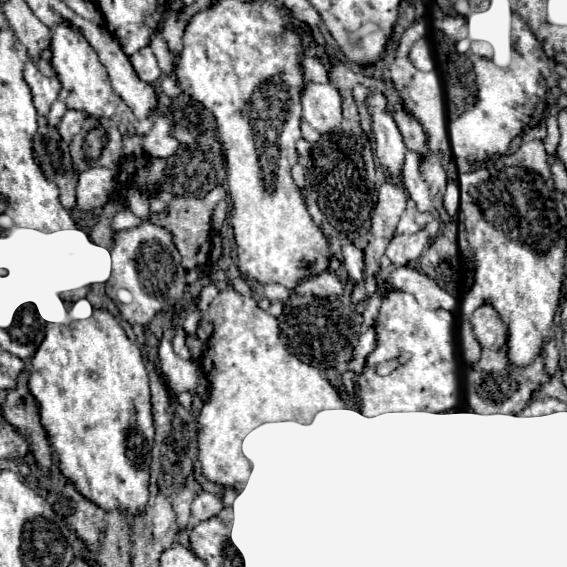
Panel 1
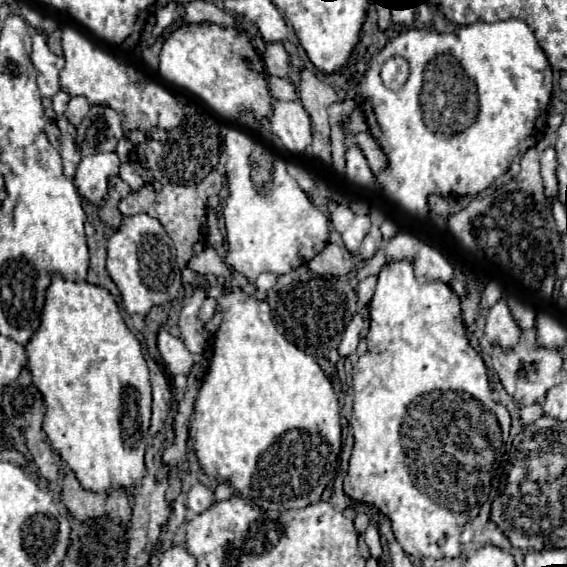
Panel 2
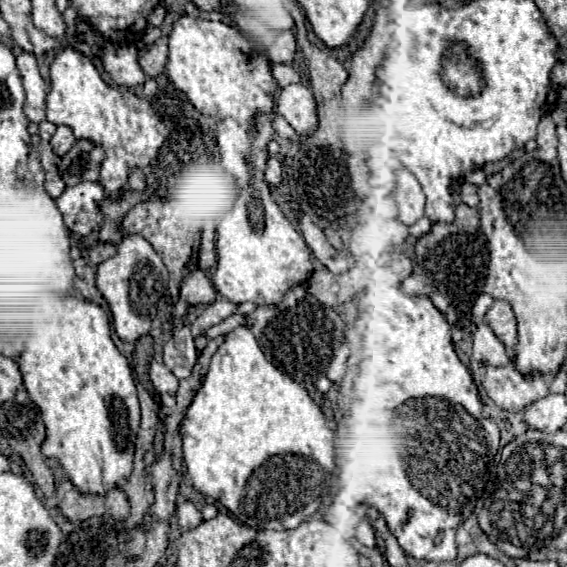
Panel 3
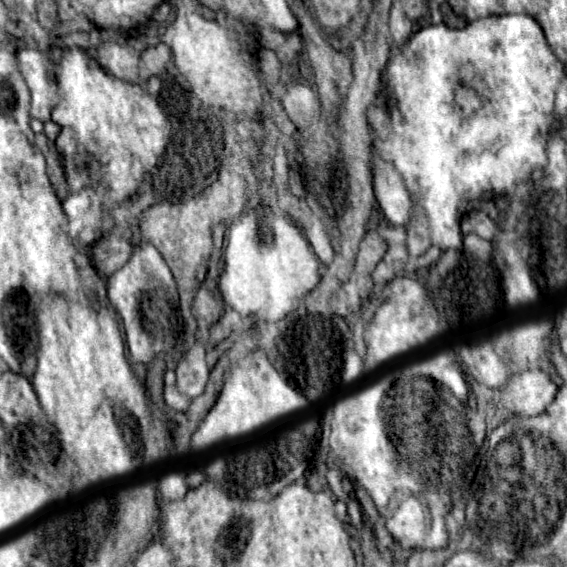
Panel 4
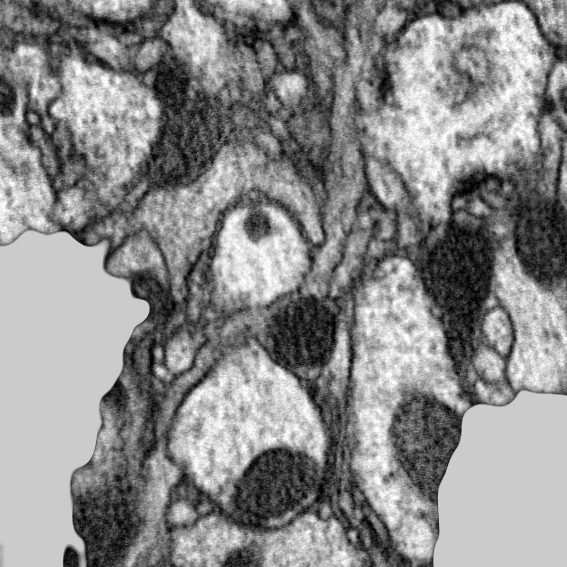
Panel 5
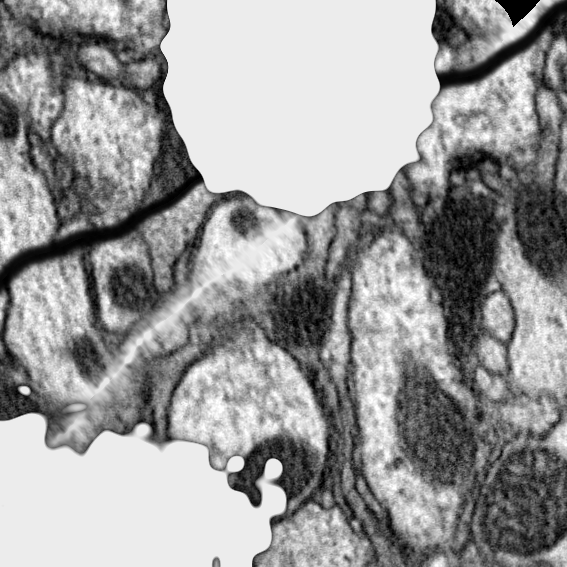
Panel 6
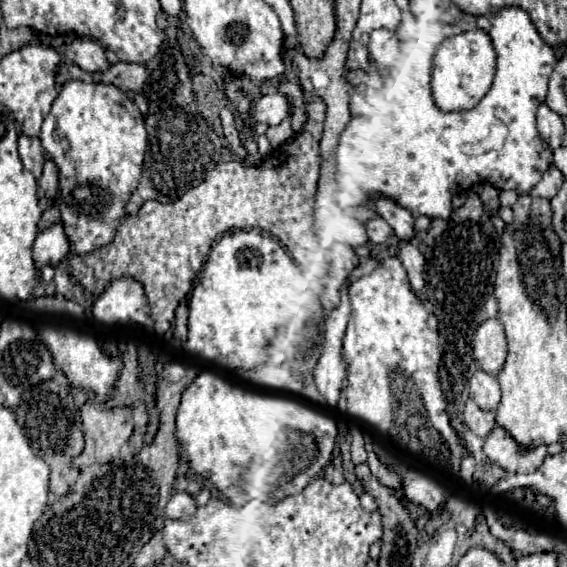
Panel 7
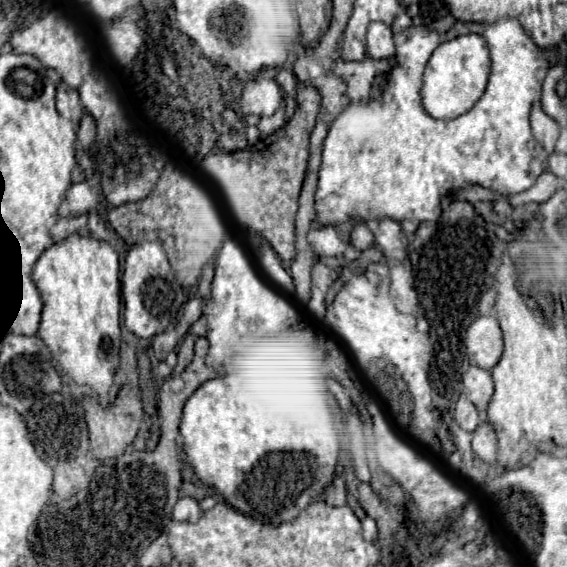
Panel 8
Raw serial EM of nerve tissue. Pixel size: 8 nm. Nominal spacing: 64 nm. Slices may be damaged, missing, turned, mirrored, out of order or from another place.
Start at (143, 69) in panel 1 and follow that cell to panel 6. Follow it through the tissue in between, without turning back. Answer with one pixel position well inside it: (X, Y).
(96, 59)

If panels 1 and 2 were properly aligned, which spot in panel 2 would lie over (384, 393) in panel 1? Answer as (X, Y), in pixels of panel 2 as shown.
(374, 377)

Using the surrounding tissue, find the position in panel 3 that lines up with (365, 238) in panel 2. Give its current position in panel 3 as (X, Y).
(350, 273)

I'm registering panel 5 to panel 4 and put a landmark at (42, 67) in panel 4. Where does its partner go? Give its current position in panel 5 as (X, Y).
(39, 61)

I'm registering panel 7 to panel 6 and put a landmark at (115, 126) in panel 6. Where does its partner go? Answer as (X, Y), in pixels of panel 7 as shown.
(105, 126)

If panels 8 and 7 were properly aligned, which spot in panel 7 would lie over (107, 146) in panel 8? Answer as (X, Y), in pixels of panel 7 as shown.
(69, 194)

